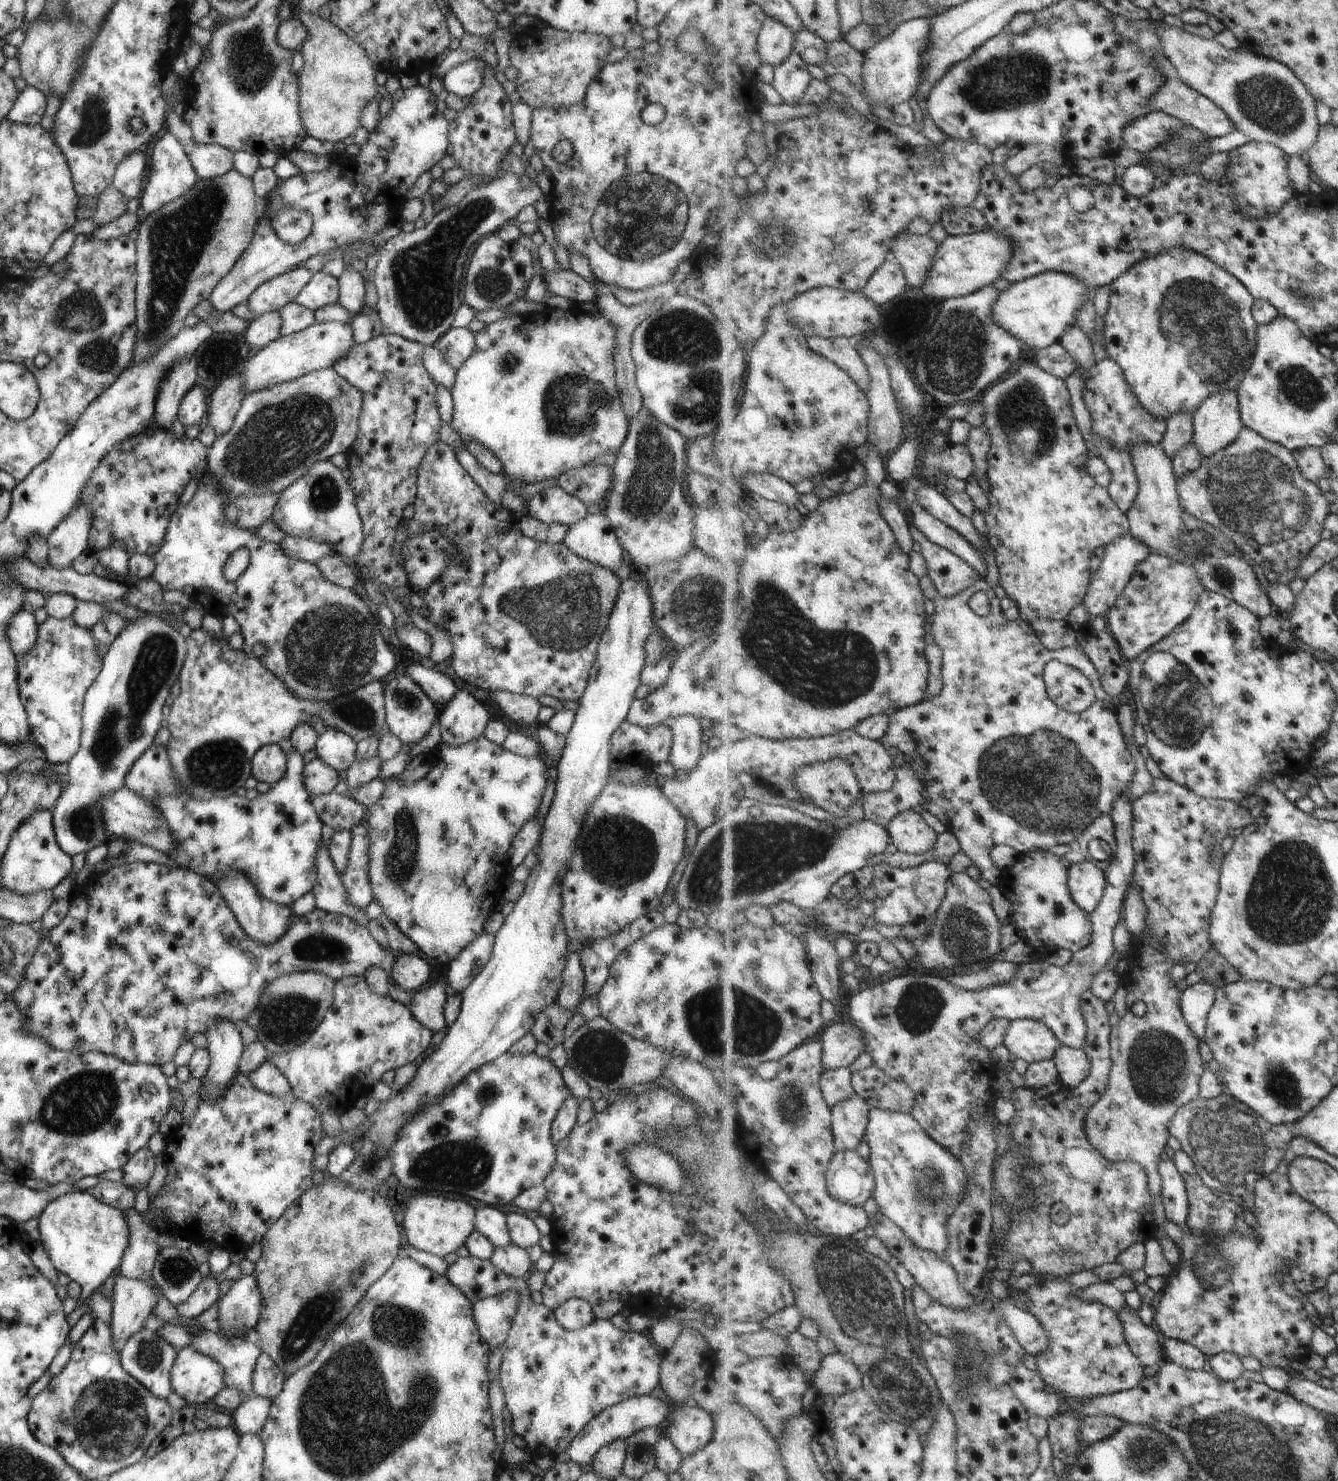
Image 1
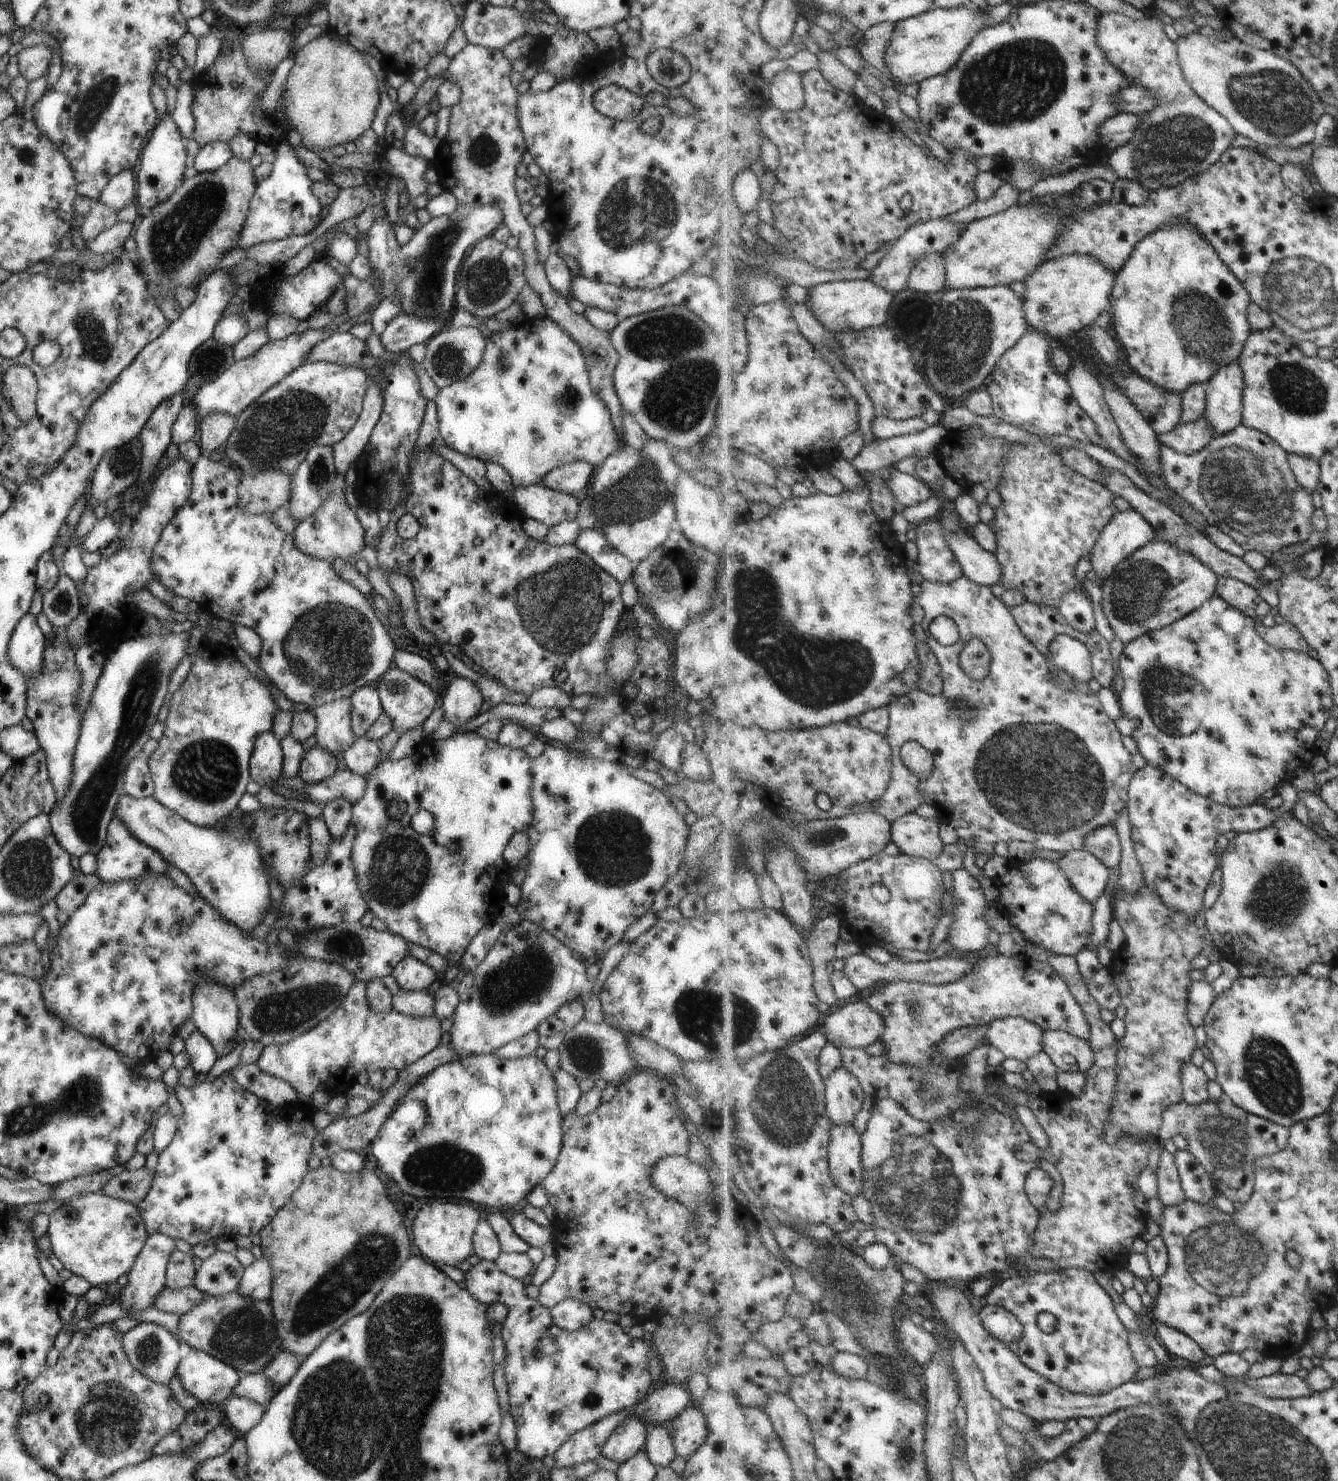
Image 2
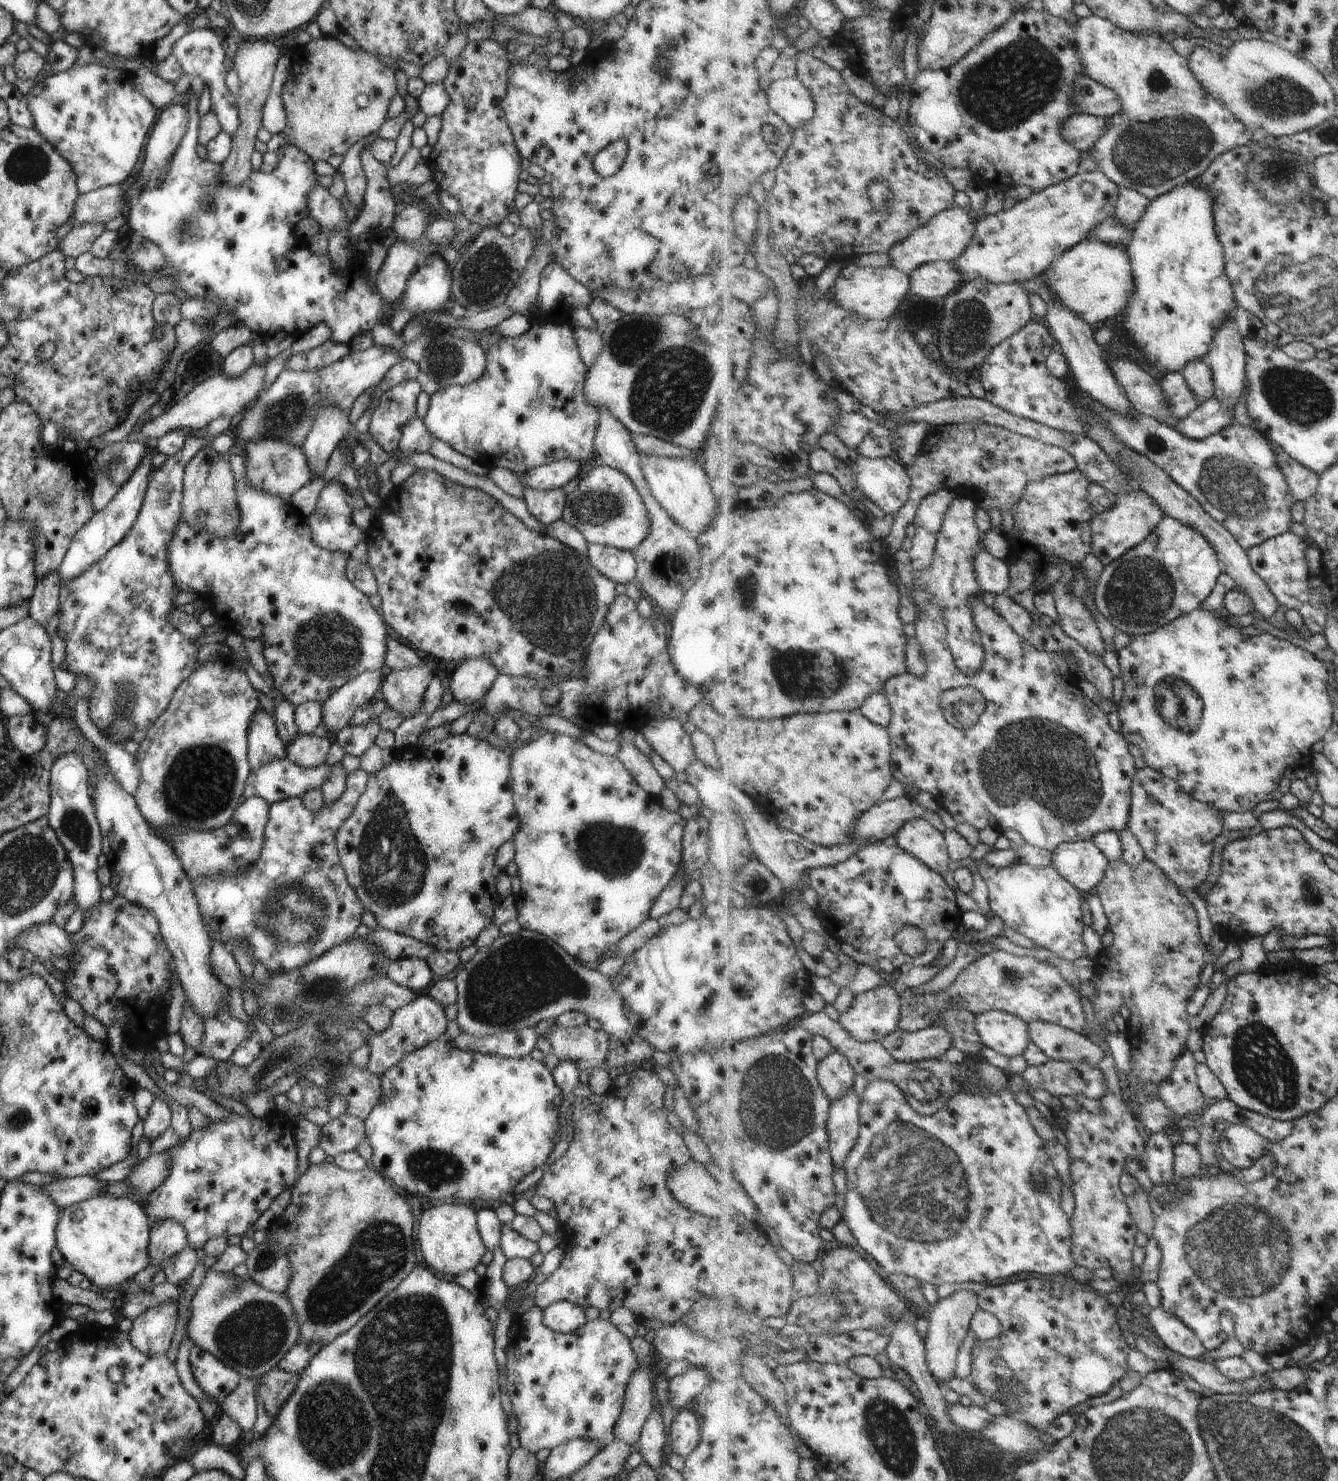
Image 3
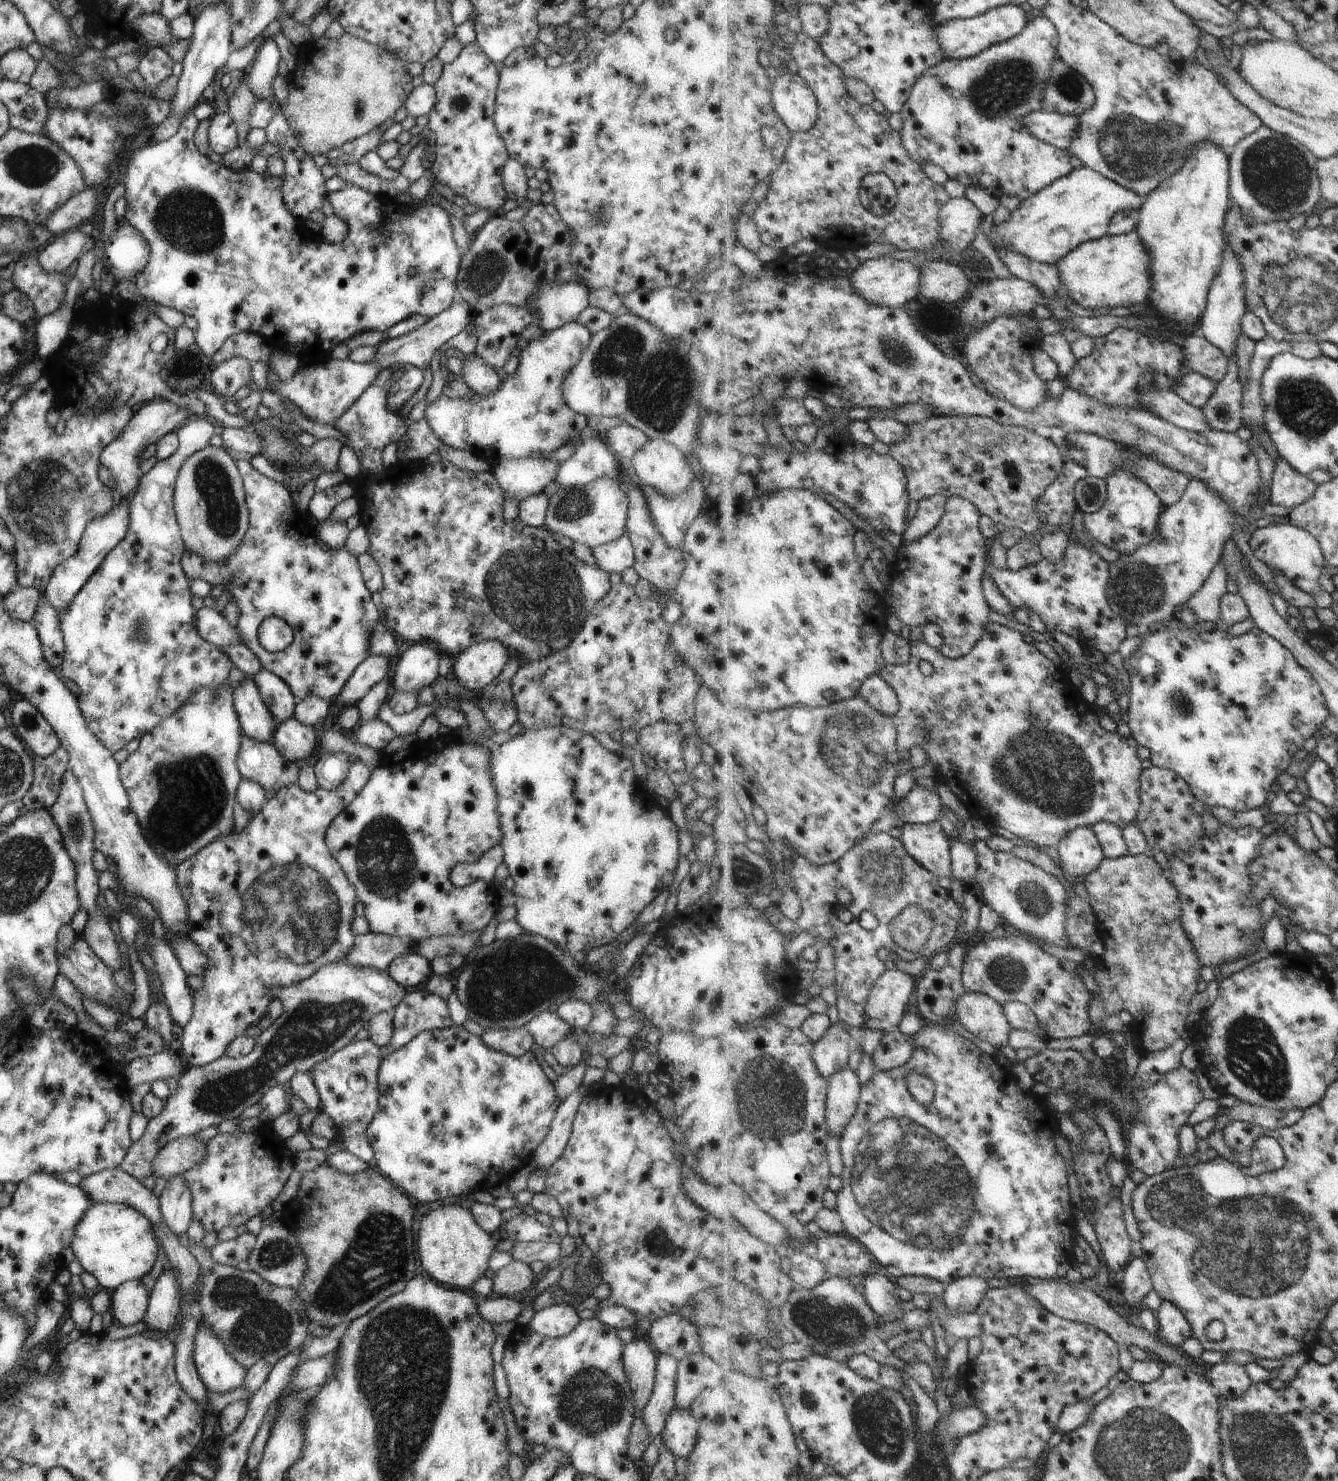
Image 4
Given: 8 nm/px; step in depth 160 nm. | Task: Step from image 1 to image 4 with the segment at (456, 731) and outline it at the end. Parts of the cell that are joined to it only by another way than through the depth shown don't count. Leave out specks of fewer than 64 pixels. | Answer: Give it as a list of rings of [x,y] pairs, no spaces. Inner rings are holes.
[[[479,640],[469,644],[453,658],[449,675],[454,677],[463,689],[477,692],[497,678],[509,660],[509,652],[499,640]]]

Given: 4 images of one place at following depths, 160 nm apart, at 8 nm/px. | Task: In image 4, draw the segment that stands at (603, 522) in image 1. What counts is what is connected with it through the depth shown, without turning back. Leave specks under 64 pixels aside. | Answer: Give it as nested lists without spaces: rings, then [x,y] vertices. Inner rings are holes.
[[[626,534],[591,549],[596,568],[605,573],[621,573],[633,564],[633,548]]]

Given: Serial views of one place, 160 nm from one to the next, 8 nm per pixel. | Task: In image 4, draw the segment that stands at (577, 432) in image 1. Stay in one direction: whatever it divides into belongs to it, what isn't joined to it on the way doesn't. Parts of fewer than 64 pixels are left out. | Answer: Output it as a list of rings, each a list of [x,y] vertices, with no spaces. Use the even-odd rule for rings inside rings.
[[[577,320],[563,324],[557,329],[545,331],[543,336],[539,336],[536,340],[528,340],[527,343],[520,344],[522,350],[518,358],[517,369],[511,376],[501,381],[499,388],[493,394],[473,395],[471,398],[463,398],[461,395],[458,398],[447,398],[447,396],[440,395],[439,398],[427,404],[423,410],[423,418],[427,420],[431,432],[439,438],[439,442],[457,450],[466,450],[476,456],[481,455],[484,450],[485,452],[493,450],[498,460],[501,458],[547,459],[553,450],[563,445],[565,438],[579,432],[588,421],[586,417],[584,418],[565,406],[565,402],[561,400],[559,384],[561,384],[561,376],[569,372],[569,368],[577,362],[577,358],[589,344],[590,336],[591,333],[587,328]]]

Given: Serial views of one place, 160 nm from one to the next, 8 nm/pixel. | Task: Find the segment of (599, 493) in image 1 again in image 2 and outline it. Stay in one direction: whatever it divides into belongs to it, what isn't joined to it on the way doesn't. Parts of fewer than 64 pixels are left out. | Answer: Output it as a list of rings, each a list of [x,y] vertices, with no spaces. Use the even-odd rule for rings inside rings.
[[[581,461],[563,464],[558,468],[549,470],[539,486],[549,488],[550,490],[573,494],[581,489],[586,489],[595,468]]]

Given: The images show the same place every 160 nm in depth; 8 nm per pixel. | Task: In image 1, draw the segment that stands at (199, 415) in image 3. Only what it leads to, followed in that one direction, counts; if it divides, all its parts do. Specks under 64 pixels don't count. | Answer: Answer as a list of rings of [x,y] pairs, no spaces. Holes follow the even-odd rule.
[[[313,322],[300,331],[279,336],[244,362],[239,374],[242,376],[244,396],[251,391],[289,379],[296,379],[317,369],[332,367],[338,359],[346,356],[346,352],[353,345],[349,322]]]

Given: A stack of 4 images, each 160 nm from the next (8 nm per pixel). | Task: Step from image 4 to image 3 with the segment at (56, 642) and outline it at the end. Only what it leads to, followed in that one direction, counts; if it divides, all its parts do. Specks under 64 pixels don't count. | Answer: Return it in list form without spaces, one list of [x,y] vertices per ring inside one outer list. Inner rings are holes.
[[[56,570],[39,579],[34,584],[31,598],[28,600],[27,616],[44,626],[47,619],[55,614],[59,587],[60,580]]]

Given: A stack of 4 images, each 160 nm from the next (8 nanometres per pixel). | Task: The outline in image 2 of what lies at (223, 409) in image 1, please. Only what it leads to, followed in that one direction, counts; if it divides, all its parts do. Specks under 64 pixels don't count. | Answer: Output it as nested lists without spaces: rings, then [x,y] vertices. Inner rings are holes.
[[[209,412],[207,416],[199,419],[199,429],[196,435],[197,448],[200,451],[199,457],[208,457],[213,451],[220,451],[227,436],[233,430],[234,416],[221,414],[221,412]]]

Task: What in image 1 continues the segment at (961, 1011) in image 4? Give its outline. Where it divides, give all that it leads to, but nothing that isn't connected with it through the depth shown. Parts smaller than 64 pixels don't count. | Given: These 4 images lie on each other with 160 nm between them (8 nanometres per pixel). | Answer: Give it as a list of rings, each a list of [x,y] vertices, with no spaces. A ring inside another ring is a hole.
[[[1015,1019],[1003,1045],[1012,1058],[1021,1058],[1029,1065],[1054,1059],[1056,1052],[1063,1046],[1048,1025],[1035,1019]]]

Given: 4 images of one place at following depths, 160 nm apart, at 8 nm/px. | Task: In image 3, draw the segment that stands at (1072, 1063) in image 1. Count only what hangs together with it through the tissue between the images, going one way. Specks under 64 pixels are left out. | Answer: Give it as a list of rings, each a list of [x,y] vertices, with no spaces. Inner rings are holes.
[[[1042,1019],[1031,1020],[1027,1024],[1032,1040],[1050,1059],[1085,1061],[1098,1066],[1105,1058],[1105,1050],[1101,1045],[1074,1030],[1044,1022]]]

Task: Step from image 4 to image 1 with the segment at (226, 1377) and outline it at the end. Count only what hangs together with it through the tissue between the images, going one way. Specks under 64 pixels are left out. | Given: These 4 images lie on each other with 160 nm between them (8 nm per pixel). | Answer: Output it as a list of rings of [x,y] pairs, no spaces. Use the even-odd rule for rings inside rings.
[[[189,1345],[175,1355],[169,1378],[173,1392],[192,1405],[210,1404],[224,1386],[223,1367]]]

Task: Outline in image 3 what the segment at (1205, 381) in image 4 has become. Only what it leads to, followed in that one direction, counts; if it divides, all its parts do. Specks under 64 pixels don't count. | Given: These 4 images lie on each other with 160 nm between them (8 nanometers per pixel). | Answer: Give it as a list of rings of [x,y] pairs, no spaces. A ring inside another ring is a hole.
[[[1167,373],[1160,381],[1162,389],[1170,398],[1170,406],[1177,418],[1184,419],[1193,414],[1200,406],[1196,394],[1193,394],[1188,380],[1183,373]]]

